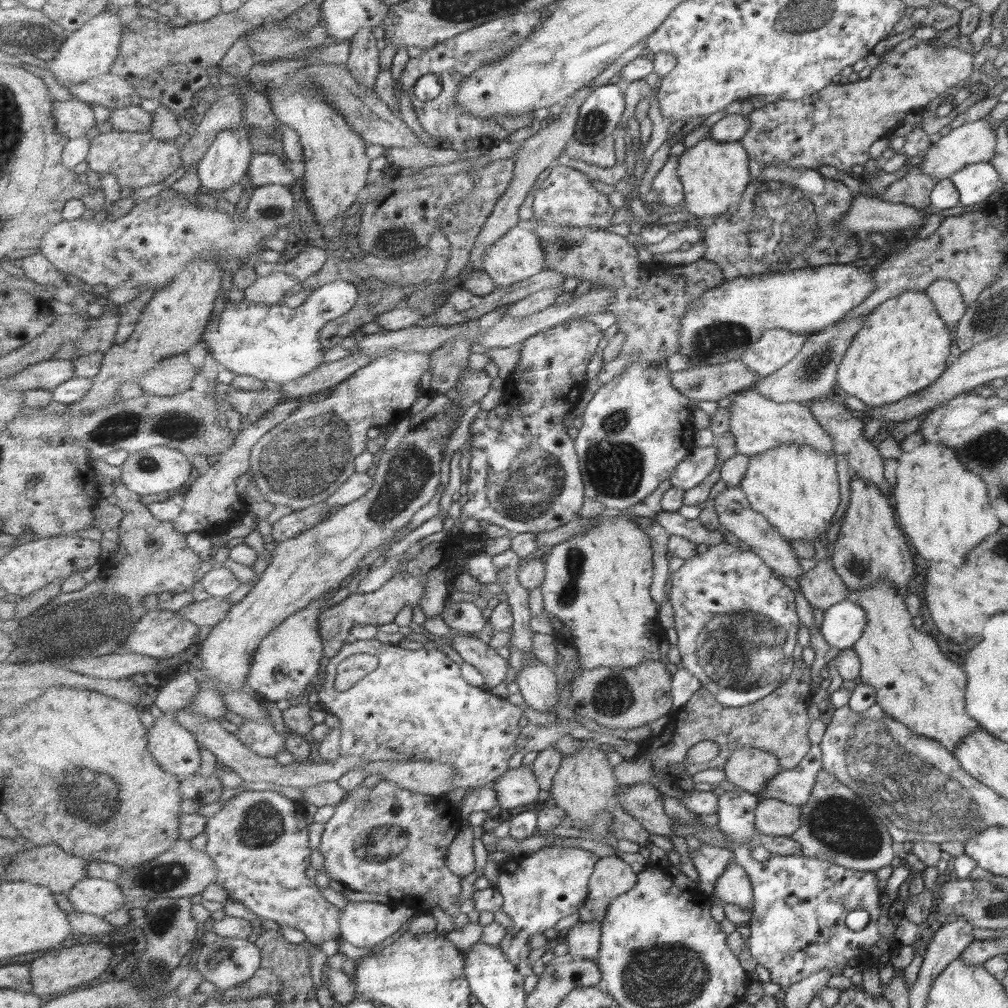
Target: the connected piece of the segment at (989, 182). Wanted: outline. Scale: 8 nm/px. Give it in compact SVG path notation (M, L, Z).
M988 162L968 164L953 172L948 180L957 190L958 205L965 207L986 200L1003 185L995 168Z

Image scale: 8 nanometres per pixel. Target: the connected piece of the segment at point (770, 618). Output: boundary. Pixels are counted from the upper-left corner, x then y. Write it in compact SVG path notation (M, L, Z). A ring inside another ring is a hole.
M725 541L715 546L708 546L707 551L699 553L686 563L677 571L672 573L670 587L670 602L674 608L674 621L676 622L674 630L678 634L678 642L676 647L680 652L682 658L681 667L689 670L701 682L701 687L713 694L716 702L726 708L739 708L746 705L756 703L757 700L768 696L775 691L785 679L791 676L793 670L793 656L791 656L795 642L797 642L797 631L799 628L799 620L795 614L795 603L793 602L793 593L789 586L777 579L773 575L770 568L765 566L764 561L760 559L751 550L746 549L739 544L729 545Z

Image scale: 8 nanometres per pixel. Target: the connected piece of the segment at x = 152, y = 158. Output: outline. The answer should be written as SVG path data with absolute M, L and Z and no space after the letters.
M114 129L91 139L91 152L86 163L91 171L99 175L113 174L119 179L121 187L134 191L163 182L183 166L183 159L175 142L157 140L152 131L129 132Z

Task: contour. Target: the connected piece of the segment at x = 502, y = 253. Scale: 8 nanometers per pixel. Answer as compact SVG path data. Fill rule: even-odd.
M521 224L509 230L495 244L487 247L484 256L484 270L495 281L498 287L513 286L517 282L529 280L546 268L546 252L542 247L542 240L527 224Z

